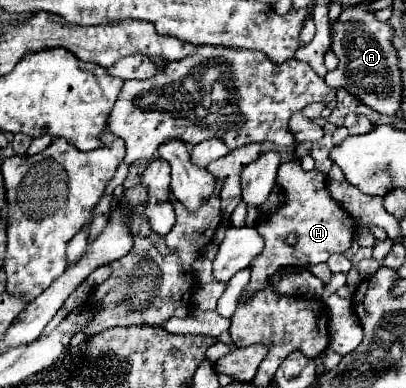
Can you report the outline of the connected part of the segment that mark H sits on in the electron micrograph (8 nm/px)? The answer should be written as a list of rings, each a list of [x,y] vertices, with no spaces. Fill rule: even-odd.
[[[300,161],[283,163],[277,171],[277,185],[283,189],[283,205],[275,215],[261,221],[259,233],[265,239],[265,249],[251,263],[251,281],[243,291],[243,297],[263,289],[267,279],[279,271],[279,267],[311,267],[329,259],[331,253],[345,253],[355,237],[355,219],[347,213],[327,191],[323,173],[303,171]],[[289,233],[297,235],[293,245],[287,243]]]

